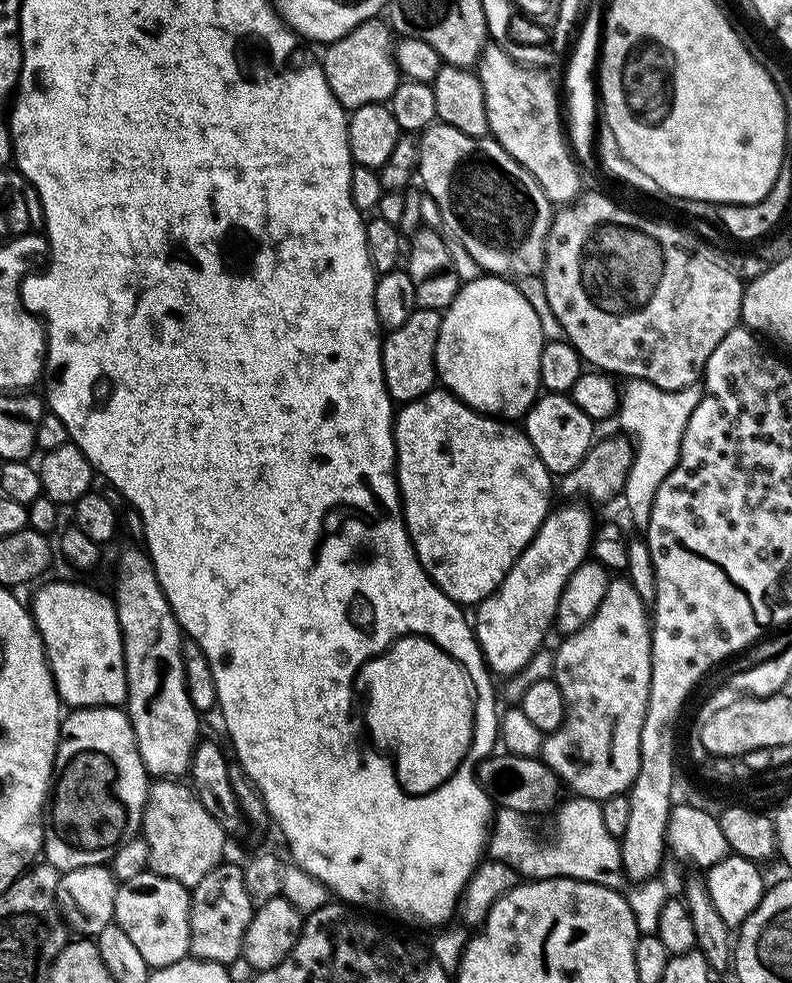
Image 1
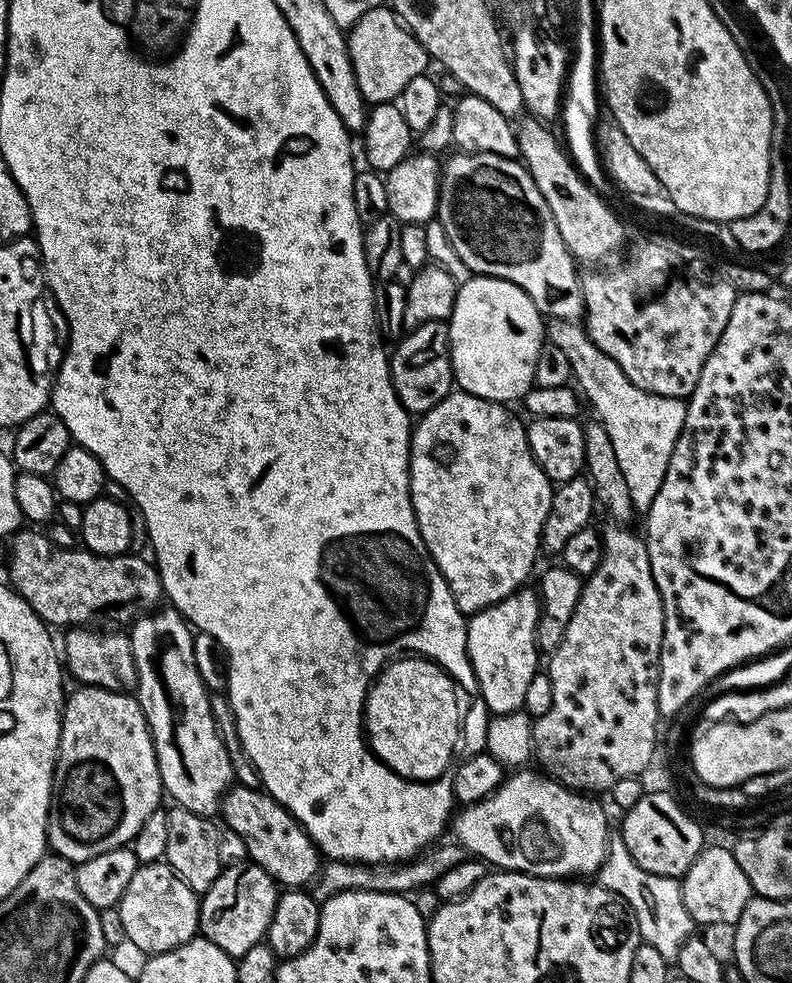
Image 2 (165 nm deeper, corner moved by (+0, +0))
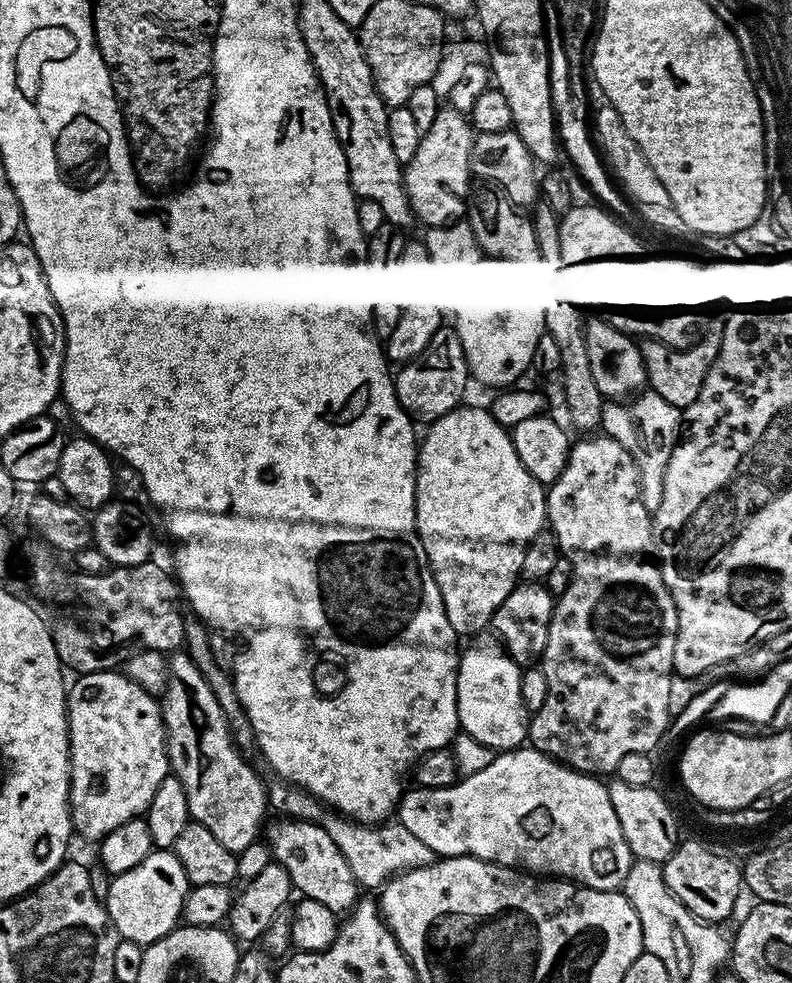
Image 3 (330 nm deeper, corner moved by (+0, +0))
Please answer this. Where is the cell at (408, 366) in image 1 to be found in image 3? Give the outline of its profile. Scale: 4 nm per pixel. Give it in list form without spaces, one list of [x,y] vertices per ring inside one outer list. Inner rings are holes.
[[[441,326],[434,338],[430,338],[430,346],[395,373],[394,383],[398,402],[413,421],[420,423],[421,420],[421,425],[427,426],[461,407],[463,400],[460,399],[464,396],[464,387],[470,384],[470,373],[455,327]]]

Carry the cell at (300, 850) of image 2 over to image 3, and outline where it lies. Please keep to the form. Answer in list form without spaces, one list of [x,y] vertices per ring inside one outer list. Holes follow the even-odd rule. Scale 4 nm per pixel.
[[[276,818],[270,824],[266,828],[266,843],[271,859],[290,874],[293,889],[301,897],[330,906],[337,914],[351,913],[358,903],[358,885],[354,874],[350,874],[350,866],[346,866],[346,858],[342,858],[342,850],[334,846],[334,838],[326,834],[323,823],[316,821],[315,824],[311,818]]]

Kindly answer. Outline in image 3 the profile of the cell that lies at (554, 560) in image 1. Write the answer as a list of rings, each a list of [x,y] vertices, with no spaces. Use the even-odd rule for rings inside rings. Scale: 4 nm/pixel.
[[[499,643],[472,644],[459,653],[460,665],[456,671],[456,705],[463,735],[474,738],[482,746],[493,750],[511,750],[521,747],[528,740],[528,722],[530,713],[524,705],[522,690],[521,665],[512,661],[512,657],[504,651]]]

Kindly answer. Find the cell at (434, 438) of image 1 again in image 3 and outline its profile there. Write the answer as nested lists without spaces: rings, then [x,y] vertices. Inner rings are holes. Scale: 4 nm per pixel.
[[[461,406],[452,412],[447,412],[442,418],[433,420],[427,425],[425,434],[418,444],[418,455],[416,457],[416,532],[422,542],[422,550],[426,550],[428,565],[432,568],[434,578],[438,582],[438,590],[442,594],[442,602],[446,610],[446,618],[450,618],[450,626],[455,630],[457,637],[472,636],[475,632],[487,629],[492,622],[494,610],[506,602],[506,598],[511,594],[520,580],[520,567],[522,566],[522,554],[526,554],[528,544],[545,527],[548,514],[548,502],[546,499],[545,485],[538,483],[522,466],[522,458],[518,458],[518,450],[514,450],[514,442],[509,429],[503,428],[497,422],[491,411],[484,408],[467,408]]]

